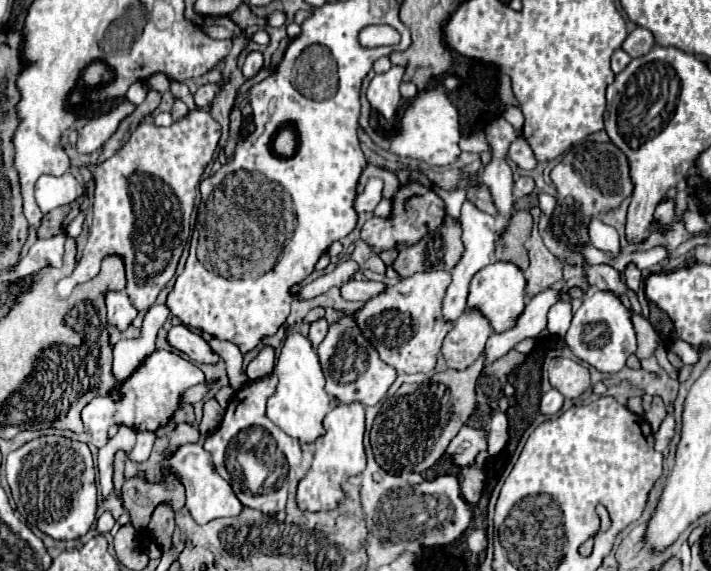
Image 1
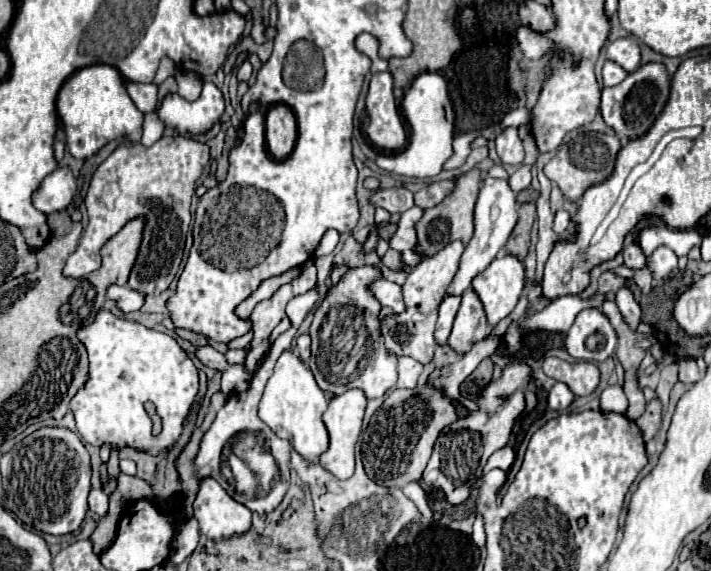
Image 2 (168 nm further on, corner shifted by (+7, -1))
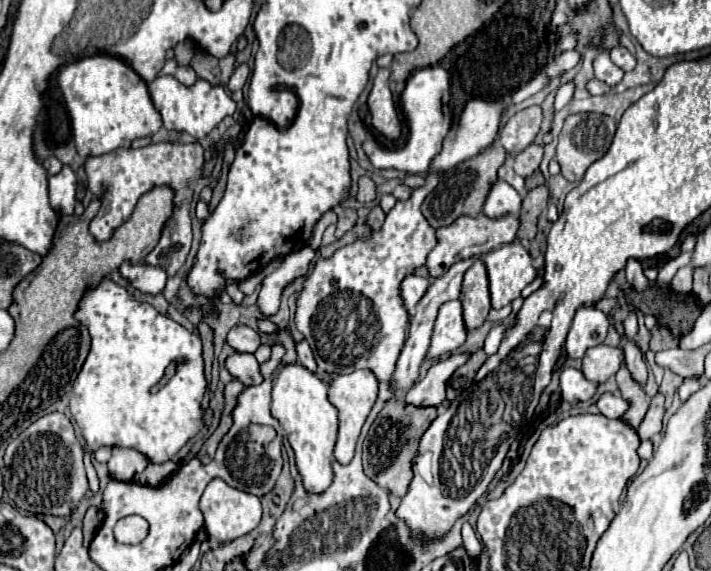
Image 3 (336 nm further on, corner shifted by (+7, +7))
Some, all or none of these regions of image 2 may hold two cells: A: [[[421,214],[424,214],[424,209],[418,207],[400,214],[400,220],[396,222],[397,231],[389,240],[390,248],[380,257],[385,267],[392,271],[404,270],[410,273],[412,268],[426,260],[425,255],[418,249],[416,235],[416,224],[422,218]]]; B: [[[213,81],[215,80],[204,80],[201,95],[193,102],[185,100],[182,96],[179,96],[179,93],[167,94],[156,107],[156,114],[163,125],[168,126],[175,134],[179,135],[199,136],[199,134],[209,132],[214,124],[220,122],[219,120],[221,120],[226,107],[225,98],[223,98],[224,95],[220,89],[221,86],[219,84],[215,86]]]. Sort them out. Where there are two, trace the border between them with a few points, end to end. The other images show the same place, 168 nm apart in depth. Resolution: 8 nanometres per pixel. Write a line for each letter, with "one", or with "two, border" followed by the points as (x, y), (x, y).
A: two, border (391, 246), (400, 255), (400, 259), (411, 268)
B: one

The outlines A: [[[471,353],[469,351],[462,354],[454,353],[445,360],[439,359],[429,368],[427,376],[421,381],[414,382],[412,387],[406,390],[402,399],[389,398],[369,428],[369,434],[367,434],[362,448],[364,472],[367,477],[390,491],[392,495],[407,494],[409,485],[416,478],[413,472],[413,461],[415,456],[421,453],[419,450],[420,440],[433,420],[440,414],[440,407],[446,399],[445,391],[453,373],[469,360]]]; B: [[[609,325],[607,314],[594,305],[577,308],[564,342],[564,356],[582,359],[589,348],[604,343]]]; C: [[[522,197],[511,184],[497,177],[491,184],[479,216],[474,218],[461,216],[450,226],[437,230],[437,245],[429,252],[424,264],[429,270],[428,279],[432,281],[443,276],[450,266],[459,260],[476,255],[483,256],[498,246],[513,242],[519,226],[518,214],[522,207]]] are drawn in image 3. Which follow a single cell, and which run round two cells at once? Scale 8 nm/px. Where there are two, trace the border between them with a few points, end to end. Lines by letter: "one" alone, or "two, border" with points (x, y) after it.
A: two, border (403, 398), (405, 401), (415, 405), (434, 405), (439, 408)
B: one
C: two, border (480, 213), (492, 219), (499, 219), (507, 214), (517, 215)

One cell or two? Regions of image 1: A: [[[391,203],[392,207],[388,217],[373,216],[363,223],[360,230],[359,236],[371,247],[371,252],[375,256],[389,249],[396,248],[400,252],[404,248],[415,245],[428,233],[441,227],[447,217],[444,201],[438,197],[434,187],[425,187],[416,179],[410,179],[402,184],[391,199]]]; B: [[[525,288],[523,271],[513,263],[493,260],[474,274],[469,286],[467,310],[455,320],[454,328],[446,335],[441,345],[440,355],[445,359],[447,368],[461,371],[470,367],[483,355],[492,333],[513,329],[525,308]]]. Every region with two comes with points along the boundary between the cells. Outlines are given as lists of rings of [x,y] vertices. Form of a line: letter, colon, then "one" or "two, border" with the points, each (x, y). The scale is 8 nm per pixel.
A: one
B: two, border (467, 310), (476, 309), (495, 331)

